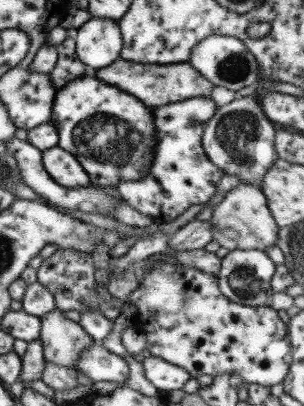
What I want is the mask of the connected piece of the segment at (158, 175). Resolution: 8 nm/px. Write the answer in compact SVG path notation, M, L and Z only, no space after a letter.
M194 97L151 108L158 146L150 170L146 176L124 180L115 188L130 206L150 216L158 225L175 220L190 205L208 203L219 191L218 185L225 173L210 161L202 147L204 126L216 108L211 97Z

